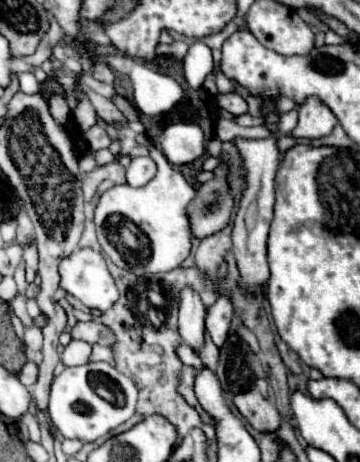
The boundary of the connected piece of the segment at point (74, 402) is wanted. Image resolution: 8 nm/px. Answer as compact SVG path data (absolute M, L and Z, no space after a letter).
M89 362L85 366L65 368L51 384L49 416L63 438L77 438L81 442L95 442L109 430L129 420L135 412L135 384L115 366L107 362Z

